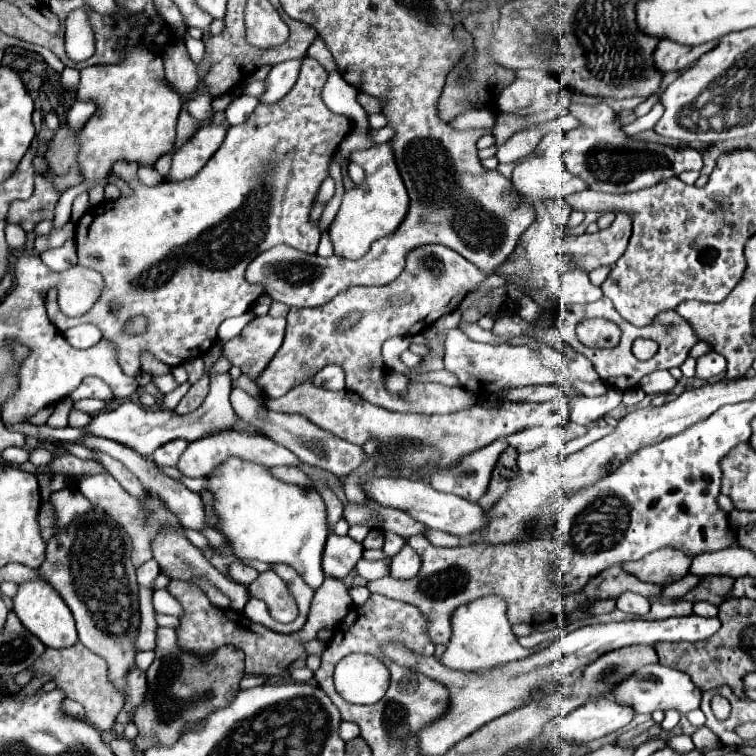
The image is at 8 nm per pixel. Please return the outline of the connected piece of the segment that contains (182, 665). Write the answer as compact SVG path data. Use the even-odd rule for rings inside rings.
M157 629L155 655L157 659L145 673L149 687L147 697L135 709L133 717L133 723L139 727L135 749L141 753L153 745L173 745L181 737L181 731L205 719L211 711L229 705L239 691L239 681L245 675L243 651L237 647L219 647L215 655L207 655L209 659L195 659L195 655L181 651L175 629Z

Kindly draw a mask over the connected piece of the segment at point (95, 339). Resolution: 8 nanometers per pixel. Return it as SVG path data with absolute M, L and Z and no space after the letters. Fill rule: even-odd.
M77 325L77 327L71 327L69 331L65 331L63 335L77 349L89 349L101 341L101 331L95 325Z

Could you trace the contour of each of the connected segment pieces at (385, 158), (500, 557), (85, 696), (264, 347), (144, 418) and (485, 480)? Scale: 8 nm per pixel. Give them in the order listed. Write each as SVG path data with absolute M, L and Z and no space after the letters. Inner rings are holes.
M381 143L365 151L355 151L350 160L359 163L365 169L367 179L353 191L345 191L341 209L329 229L335 255L341 255L343 259L363 257L373 241L391 235L401 225L409 209L409 195L399 175L399 169L395 167L391 143Z
M415 535L409 539L409 545L419 553L423 561L419 575L409 581L399 581L399 579L393 579L391 575L385 575L381 579L369 581L367 589L371 593L387 595L389 599L399 599L399 601L419 607L419 611L429 621L427 633L431 635L435 643L447 643L451 639L451 625L449 625L451 613L459 605L483 595L499 595L507 601L507 619L511 625L515 623L537 625L537 623L549 621L549 615L553 619L555 615L561 617L575 611L583 601L591 597L607 599L607 597L619 597L625 591L635 591L647 597L649 601L655 601L659 593L663 591L663 587L653 585L653 583L651 585L643 583L635 579L635 575L625 573L623 567L613 566L591 578L581 593L563 597L547 581L547 567L549 563L553 563L557 555L555 539L529 539L527 543L505 543L505 545L473 543L473 545L445 549L445 547L431 545L427 537L423 535Z
M75 643L71 647L65 649L47 649L33 665L35 675L41 673L51 673L55 677L55 683L59 689L65 691L65 695L73 701L79 701L85 707L87 713L87 721L91 725L95 725L99 731L103 729L111 729L115 725L115 719L119 715L119 711L125 705L123 693L119 693L115 689L115 685L111 683L109 675L107 675L107 663L103 659L99 659L99 655L91 653L87 647L83 647L83 643Z
M257 317L237 337L223 343L223 355L251 379L257 379L263 367L273 359L285 337L285 319Z
M217 373L217 375L211 377L211 391L209 391L205 403L197 411L193 411L193 413L177 415L175 411L145 409L145 407L141 407L137 403L127 401L127 403L119 405L113 411L97 413L93 417L93 421L85 427L85 431L89 435L99 435L99 437L123 443L123 445L139 451L141 455L151 455L163 443L179 439L179 437L185 439L185 441L195 441L195 439L201 439L205 435L211 435L211 433L223 431L223 429L231 429L231 427L237 427L237 429L247 431L247 433L257 433L251 425L243 423L237 417L237 413L233 411L233 407L229 403L229 393L231 393L231 375L229 373Z
M493 441L491 445L463 457L451 469L439 469L429 475L433 489L443 493L453 493L467 501L477 501L485 495L491 479L491 471L499 455L509 447L507 441Z

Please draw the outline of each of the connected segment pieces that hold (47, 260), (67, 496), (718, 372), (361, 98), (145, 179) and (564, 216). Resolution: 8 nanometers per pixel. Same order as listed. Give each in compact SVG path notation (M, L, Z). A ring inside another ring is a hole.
M69 239L63 247L59 249L49 249L41 255L43 263L47 267L51 267L53 271L65 271L73 265L77 265L77 245L75 239Z
M77 489L55 491L51 493L49 501L55 505L55 511L57 511L57 529L65 527L67 523L71 523L71 519L93 509L87 497L83 497Z
M711 351L711 353L697 359L695 377L703 379L703 381L709 381L709 379L715 379L715 377L721 377L725 373L725 369L727 369L727 361L723 359L723 355Z
M362 92L358 93L357 101L363 106L368 115L381 113L384 107L384 103L380 99Z
M139 167L139 171L137 171L137 179L139 179L139 183L143 183L143 185L159 185L161 181L163 181L163 177L153 169L153 167Z
M557 197L557 199L545 199L543 203L545 203L549 215L553 217L555 225L561 227L561 225L567 225L569 223L571 207L567 207L567 201L565 199L561 199L561 197Z

